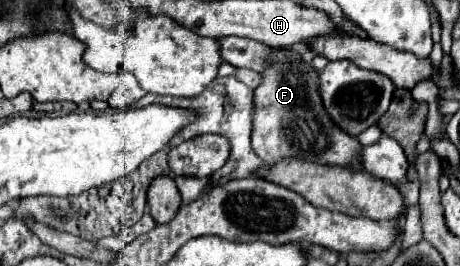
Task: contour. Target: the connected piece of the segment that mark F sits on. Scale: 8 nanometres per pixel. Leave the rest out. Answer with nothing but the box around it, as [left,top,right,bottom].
[252,48,362,166]

